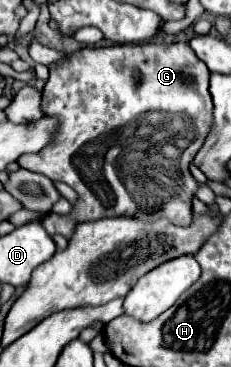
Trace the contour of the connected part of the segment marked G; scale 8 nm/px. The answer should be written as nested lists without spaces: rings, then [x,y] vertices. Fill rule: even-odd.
[[[149,42],[149,44],[135,44],[135,46],[81,48],[77,52],[71,52],[71,54],[67,54],[65,60],[61,60],[57,64],[51,64],[51,68],[49,68],[49,80],[43,88],[43,114],[51,114],[51,116],[59,118],[59,134],[41,152],[21,156],[19,166],[27,168],[31,172],[45,174],[53,180],[65,182],[79,194],[79,202],[72,205],[69,214],[64,216],[51,212],[41,219],[43,228],[47,230],[50,236],[61,234],[69,240],[77,220],[87,222],[87,220],[99,220],[99,218],[107,218],[107,216],[133,216],[133,218],[141,218],[141,220],[167,218],[167,220],[173,220],[173,224],[181,224],[181,226],[191,224],[191,220],[193,220],[191,200],[195,198],[195,192],[197,192],[199,184],[191,176],[189,164],[193,162],[193,156],[201,150],[201,144],[207,140],[207,136],[213,128],[213,102],[211,102],[211,94],[209,94],[209,70],[205,68],[205,64],[201,60],[197,60],[197,56],[189,48],[189,44],[183,44],[183,42],[177,42],[177,44]]]

